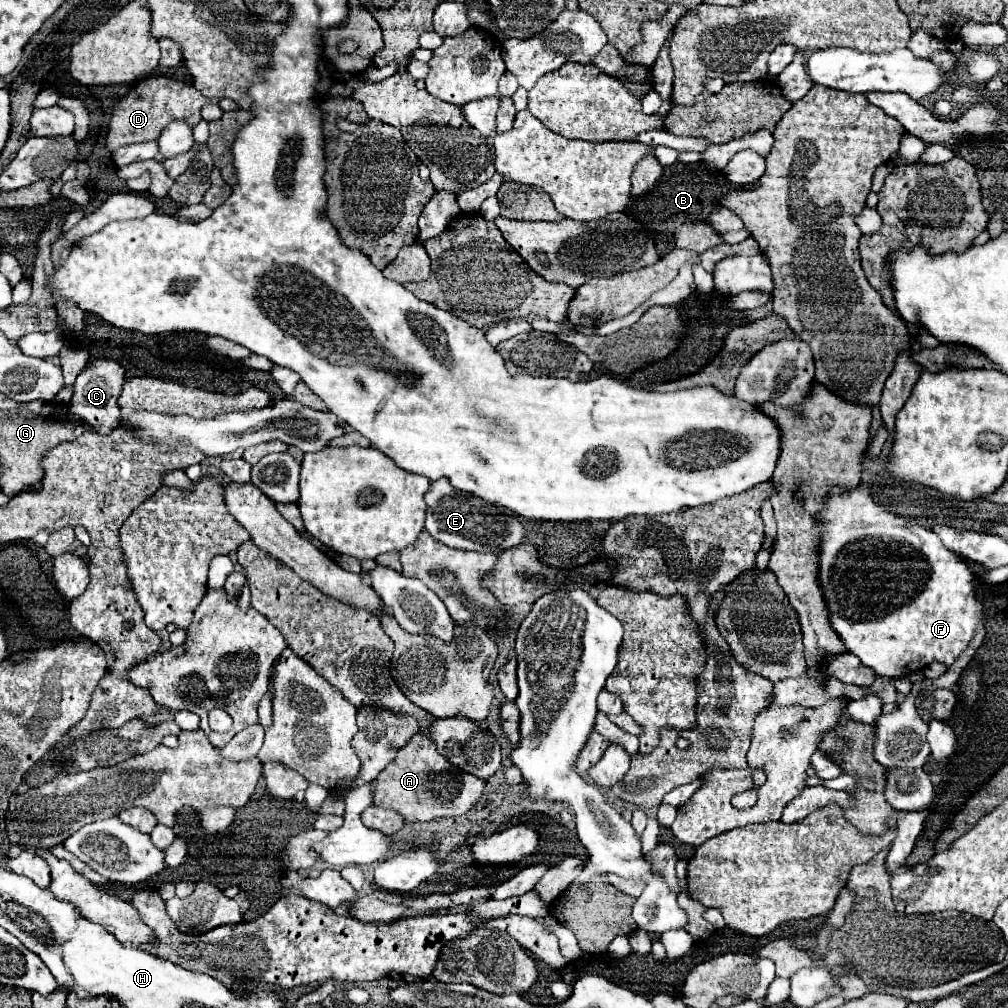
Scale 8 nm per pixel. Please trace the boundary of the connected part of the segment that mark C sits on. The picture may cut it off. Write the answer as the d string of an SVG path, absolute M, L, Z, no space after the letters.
M95 359L89 367L85 367L77 381L75 381L75 393L69 403L69 409L79 415L85 423L95 427L99 433L109 433L119 425L119 405L117 397L121 395L121 385L125 383L125 371L119 363L107 361L107 359Z

